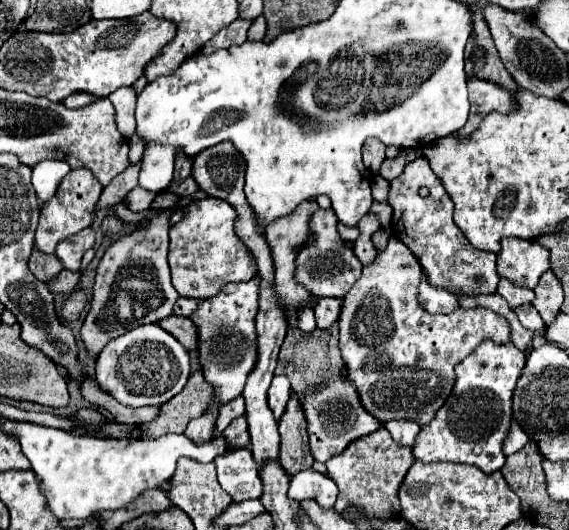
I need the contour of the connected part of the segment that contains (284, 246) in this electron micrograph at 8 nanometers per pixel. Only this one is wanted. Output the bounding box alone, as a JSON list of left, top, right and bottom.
[265,201,317,327]

